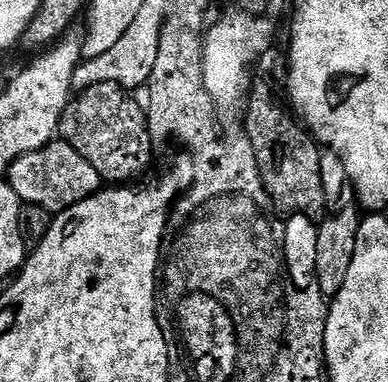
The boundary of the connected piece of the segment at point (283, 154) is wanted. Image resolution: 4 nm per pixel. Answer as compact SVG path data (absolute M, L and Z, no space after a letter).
M257 81L250 91L247 99L248 106L248 131L246 137L252 142L253 150L257 156L257 166L261 172L262 184L268 193L273 207L281 210L284 216L304 214L307 218L320 220L325 217L326 207L324 193L322 192L322 160L320 155L322 147L307 129L294 117L287 105L278 103L272 99L272 90L266 83Z

